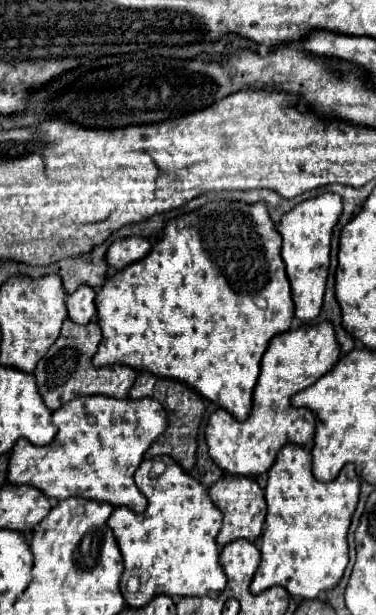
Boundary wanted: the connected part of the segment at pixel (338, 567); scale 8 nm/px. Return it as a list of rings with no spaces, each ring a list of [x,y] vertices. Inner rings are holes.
[[[285,444],[275,458],[275,464],[267,472],[267,518],[265,530],[261,536],[261,564],[253,576],[251,590],[263,592],[271,586],[283,586],[289,594],[301,598],[317,598],[321,592],[335,588],[339,584],[343,570],[349,562],[347,550],[347,530],[351,524],[351,516],[355,512],[359,500],[359,476],[355,466],[349,463],[343,467],[335,480],[319,482],[311,474],[311,450],[299,444]]]

